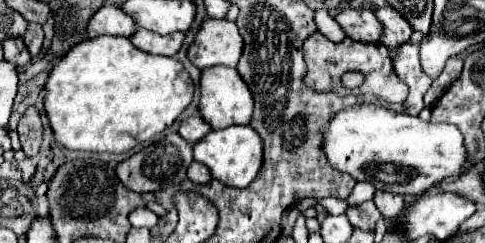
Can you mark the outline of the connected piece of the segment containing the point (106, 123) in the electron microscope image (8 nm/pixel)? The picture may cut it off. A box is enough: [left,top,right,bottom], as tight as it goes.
[45,36,193,154]

